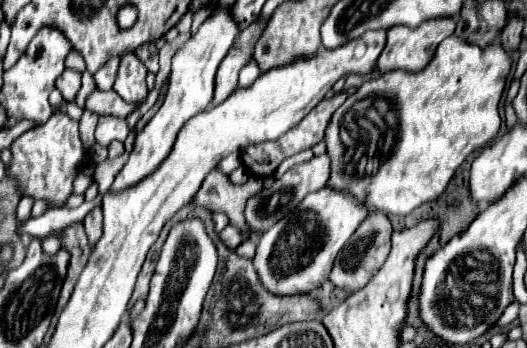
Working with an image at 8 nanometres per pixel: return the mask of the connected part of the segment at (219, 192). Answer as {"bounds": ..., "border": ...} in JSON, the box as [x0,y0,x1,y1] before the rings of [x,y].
{"bounds":[192,170,262,232],"border":[[[214,170],[206,176],[206,180],[202,182],[192,202],[212,212],[224,212],[236,228],[242,228],[242,232],[248,232],[246,220],[242,214],[244,204],[246,204],[246,198],[258,194],[260,188],[262,188],[262,178],[258,176],[250,176],[244,186],[236,186],[230,182],[226,174],[220,174],[218,170]]]}

